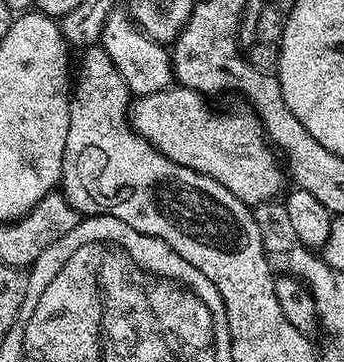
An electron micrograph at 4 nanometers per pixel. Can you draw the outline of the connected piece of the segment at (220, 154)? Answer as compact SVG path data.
M181 84L139 97L132 106L134 131L147 138L168 160L212 176L212 180L224 184L232 196L251 208L281 195L288 178L258 115L250 108L213 110L206 102L209 101L203 95Z

